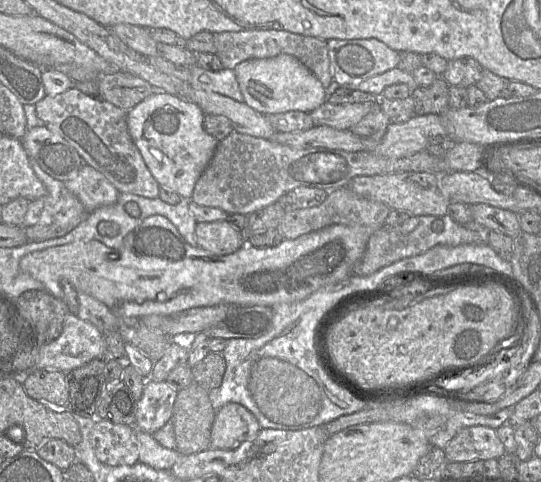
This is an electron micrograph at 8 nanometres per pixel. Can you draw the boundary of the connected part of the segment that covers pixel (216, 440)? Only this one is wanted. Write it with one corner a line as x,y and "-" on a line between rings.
230,402
216,410
211,428
211,448
230,449
255,437
261,427
245,406

